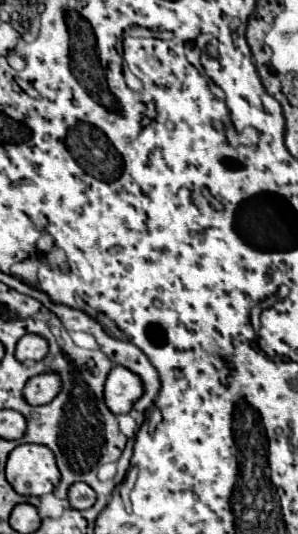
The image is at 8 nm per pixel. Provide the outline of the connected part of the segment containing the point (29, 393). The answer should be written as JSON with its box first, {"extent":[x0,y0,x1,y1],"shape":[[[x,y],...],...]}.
{"extent":[23,373,61,405],"shape":[[[43,373],[39,377],[31,377],[23,387],[23,397],[29,405],[45,405],[49,403],[61,389],[61,379],[57,373]]]}

